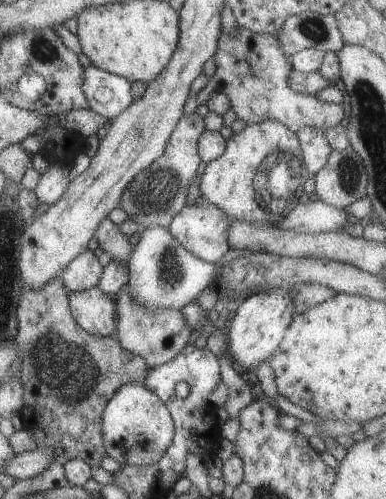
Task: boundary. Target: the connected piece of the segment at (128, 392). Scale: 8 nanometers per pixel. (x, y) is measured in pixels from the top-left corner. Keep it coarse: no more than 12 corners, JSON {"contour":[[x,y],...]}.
{"contour":[[123,384],[101,412],[106,455],[148,466],[174,423],[143,384]]}

